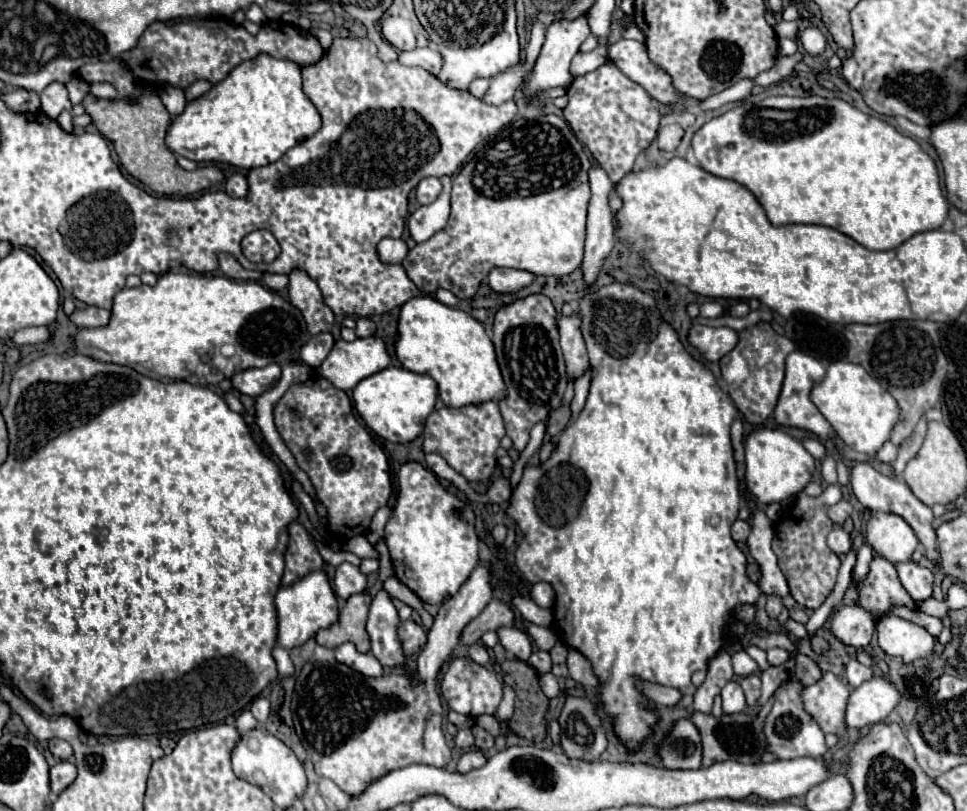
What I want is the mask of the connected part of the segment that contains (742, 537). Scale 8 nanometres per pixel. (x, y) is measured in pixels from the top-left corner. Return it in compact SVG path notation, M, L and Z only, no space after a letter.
M737 519L737 521L733 523L733 527L731 527L731 537L733 537L735 541L747 541L749 533L751 533L751 525L749 525L747 521Z

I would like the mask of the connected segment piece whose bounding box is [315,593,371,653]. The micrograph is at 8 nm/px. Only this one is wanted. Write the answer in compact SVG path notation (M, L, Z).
M367 593L351 595L341 609L339 621L329 629L319 629L315 641L329 649L339 647L339 643L351 641L355 643L359 653L369 653L369 637L365 631L369 605L371 605L371 597Z

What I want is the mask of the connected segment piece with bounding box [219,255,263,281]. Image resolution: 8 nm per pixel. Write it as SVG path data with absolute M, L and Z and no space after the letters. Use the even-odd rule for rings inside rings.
M219 255L219 265L221 265L221 271L231 277L231 279L241 279L241 281L259 281L263 277L263 273L259 271L247 271L243 269L235 257L231 255Z

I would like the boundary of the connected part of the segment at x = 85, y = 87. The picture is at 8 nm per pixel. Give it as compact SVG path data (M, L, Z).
M75 77L75 79L71 79L71 81L67 83L67 89L69 89L69 99L71 99L71 103L77 105L77 103L81 103L83 97L89 93L89 83L83 81L83 79L79 79L79 77Z

